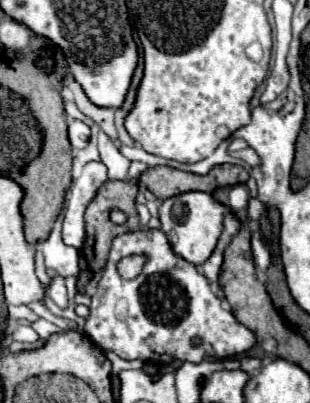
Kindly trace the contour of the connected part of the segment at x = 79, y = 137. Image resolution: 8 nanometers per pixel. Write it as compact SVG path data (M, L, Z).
M70 122L68 124L68 140L72 144L72 150L80 150L88 144L88 138L90 138L90 128L84 124L84 122Z

